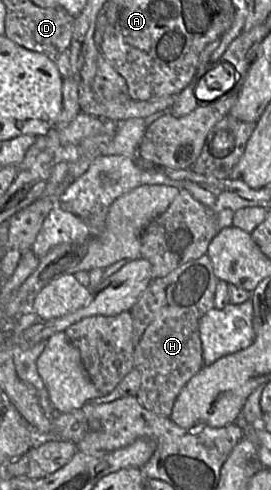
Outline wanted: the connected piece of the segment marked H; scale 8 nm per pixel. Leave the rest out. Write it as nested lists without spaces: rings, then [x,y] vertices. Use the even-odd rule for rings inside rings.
[[[203,255],[165,277],[153,279],[129,311],[133,321],[134,368],[141,375],[137,398],[152,413],[170,418],[180,391],[204,366],[199,320],[215,308],[218,281],[210,258]]]

